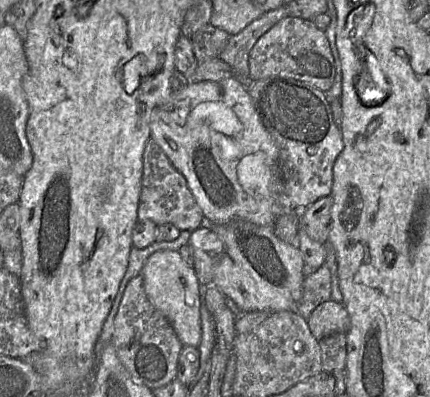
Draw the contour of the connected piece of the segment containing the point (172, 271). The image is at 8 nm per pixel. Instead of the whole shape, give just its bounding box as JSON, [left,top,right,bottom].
[140,250,201,348]

